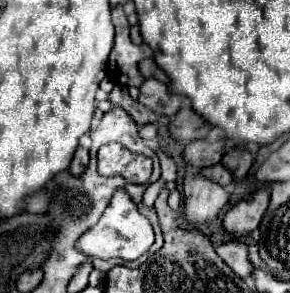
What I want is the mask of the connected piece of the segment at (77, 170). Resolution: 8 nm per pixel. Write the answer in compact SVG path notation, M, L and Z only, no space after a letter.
M79 146L77 152L75 152L75 156L73 156L73 160L71 160L69 172L71 172L73 176L81 176L81 174L85 172L87 164L89 164L89 150L85 150L85 148Z

